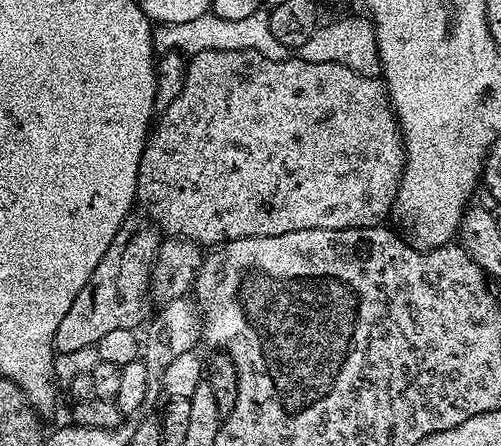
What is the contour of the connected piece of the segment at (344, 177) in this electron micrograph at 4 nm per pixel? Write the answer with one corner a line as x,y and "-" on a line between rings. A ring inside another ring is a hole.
196,51
186,65
182,91
178,91
178,99
170,103
155,118
151,126
148,141
142,151
142,159
138,163
138,183
136,184
136,205
141,209
143,216
147,217
161,234
169,237
185,237
195,241
201,247
216,247
221,243
236,241
240,237
273,237
274,235
286,235
290,231
306,231
307,229
374,229
383,226
389,220
392,204
398,195
398,187
404,170
404,139
400,126
396,123
396,113
392,110
392,104
388,101
388,90
385,89
383,80
366,75
358,75
358,71
350,71
350,67
342,67
338,63
318,63
317,61
301,61
299,59
277,59
267,57
258,51
-
260,165
272,165
272,189
260,189

